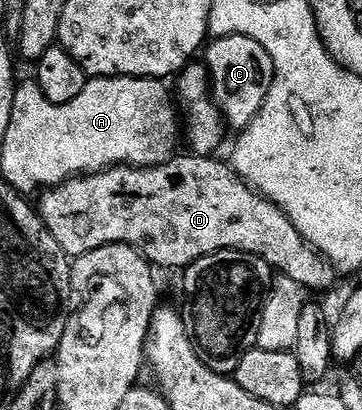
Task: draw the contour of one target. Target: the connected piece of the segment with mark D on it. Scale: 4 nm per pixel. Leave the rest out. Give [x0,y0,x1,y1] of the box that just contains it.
[39,156,339,291]

